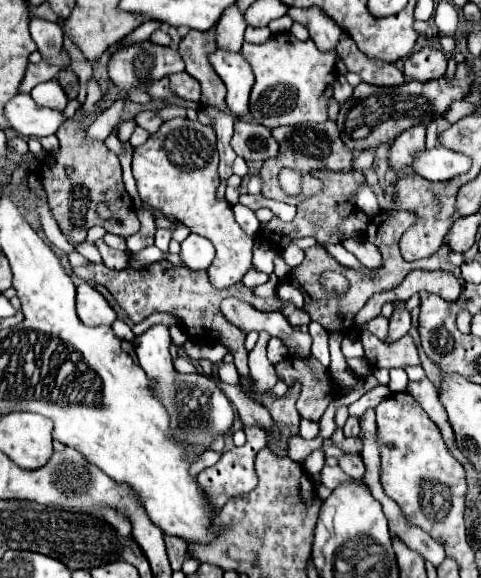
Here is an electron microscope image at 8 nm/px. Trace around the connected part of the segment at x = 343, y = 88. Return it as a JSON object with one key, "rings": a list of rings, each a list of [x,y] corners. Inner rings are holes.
{"rings":[[[338,75],[334,81],[334,99],[338,103],[344,103],[346,99],[350,99],[350,93],[352,93],[352,85],[346,81],[344,75]]]}

